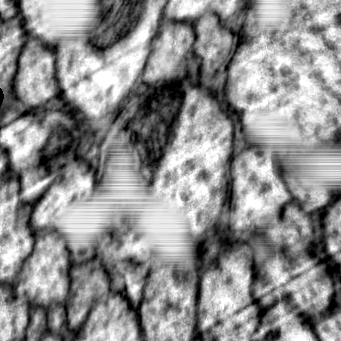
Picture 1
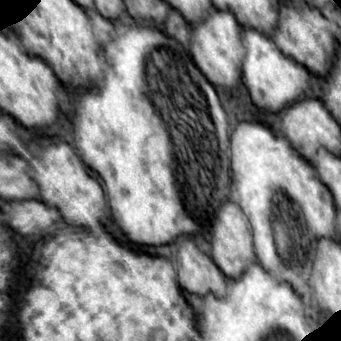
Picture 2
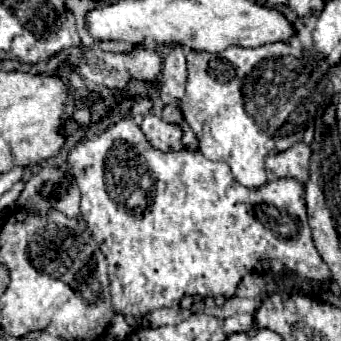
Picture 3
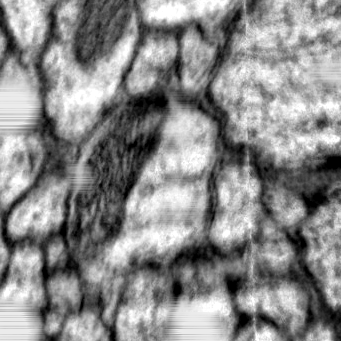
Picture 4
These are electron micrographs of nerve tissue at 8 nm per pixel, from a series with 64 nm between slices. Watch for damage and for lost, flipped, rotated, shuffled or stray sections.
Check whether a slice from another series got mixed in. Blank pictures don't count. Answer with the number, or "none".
3

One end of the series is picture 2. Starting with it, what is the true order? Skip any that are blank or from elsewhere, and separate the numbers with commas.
2, 4, 1

